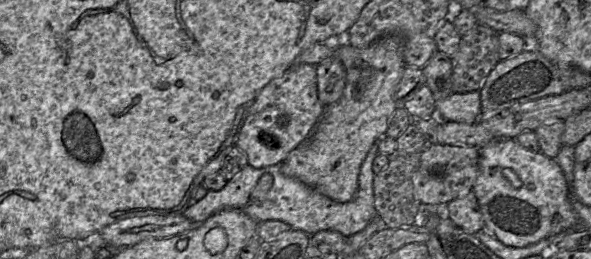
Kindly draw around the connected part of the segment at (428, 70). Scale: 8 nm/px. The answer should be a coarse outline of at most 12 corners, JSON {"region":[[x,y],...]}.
{"region":[[436,51],[422,67],[435,101],[452,93],[451,58]]}

